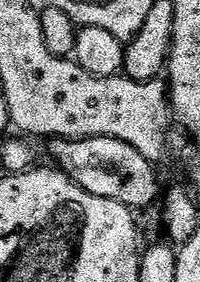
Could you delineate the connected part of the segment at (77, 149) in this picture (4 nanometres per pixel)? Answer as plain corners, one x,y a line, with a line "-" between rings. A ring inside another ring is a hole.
88,137
83,139
51,139
48,152
56,160
55,165
67,174
78,187
92,196
116,200
133,210
152,205
160,198
162,187
158,182
155,165
141,156
130,144
115,137

